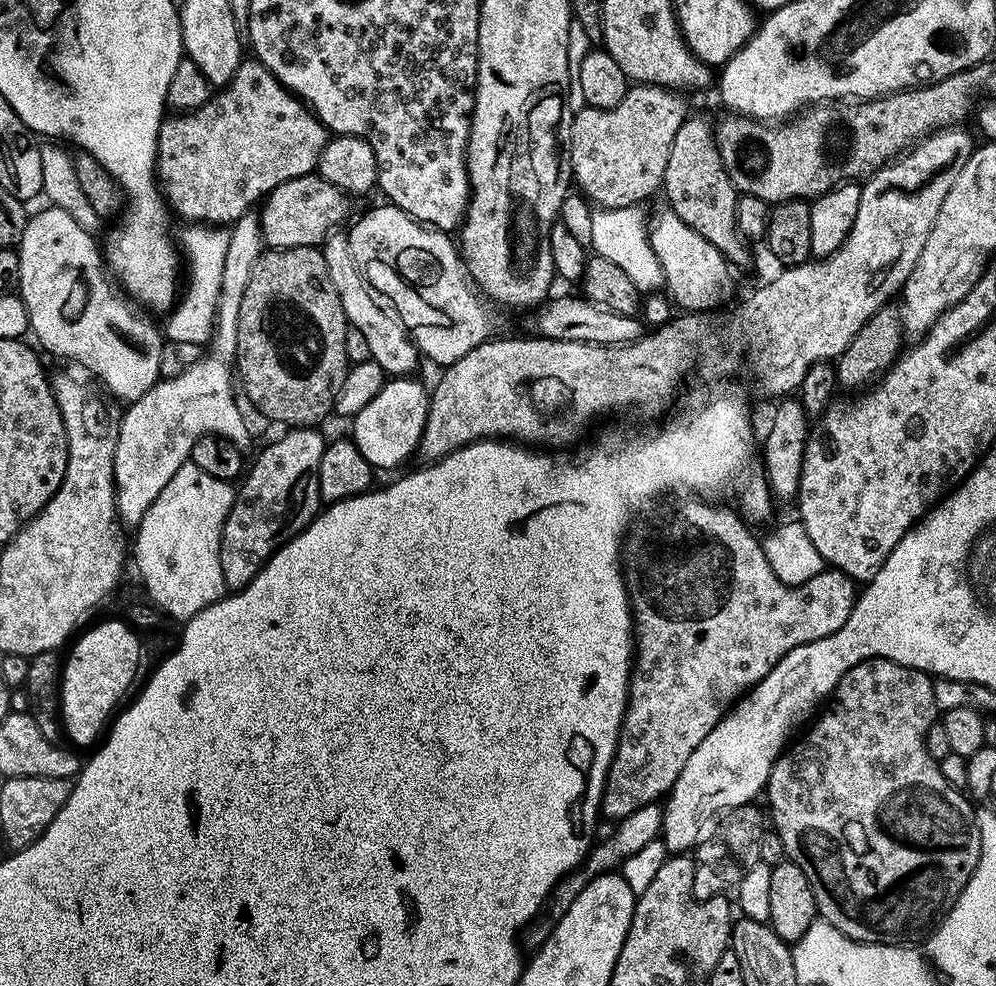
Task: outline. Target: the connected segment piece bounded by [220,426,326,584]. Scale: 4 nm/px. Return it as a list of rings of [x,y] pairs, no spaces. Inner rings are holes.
[[[312,426],[293,427],[273,444],[266,445],[253,464],[251,461],[220,535],[220,561],[225,584],[229,580],[250,583],[276,551],[278,542],[292,539],[321,511],[319,464],[326,437],[316,431],[320,430]]]

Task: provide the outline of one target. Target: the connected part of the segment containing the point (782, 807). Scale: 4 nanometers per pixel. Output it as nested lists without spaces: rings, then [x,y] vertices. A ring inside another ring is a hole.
[[[879,658],[863,660],[858,666],[846,670],[846,674],[828,697],[826,707],[815,720],[816,725],[793,748],[791,745],[787,751],[776,757],[768,775],[766,797],[768,796],[768,804],[772,807],[770,824],[782,840],[785,857],[793,860],[802,870],[802,874],[806,874],[814,890],[819,919],[832,924],[851,940],[859,940],[862,944],[900,944],[915,941],[912,940],[915,936],[927,937],[940,923],[944,913],[954,906],[958,894],[962,894],[970,874],[974,874],[978,866],[980,857],[980,826],[977,809],[972,809],[973,801],[961,789],[946,782],[940,769],[940,761],[934,759],[926,750],[926,734],[930,726],[938,720],[933,677],[927,672],[902,666],[898,662]]]

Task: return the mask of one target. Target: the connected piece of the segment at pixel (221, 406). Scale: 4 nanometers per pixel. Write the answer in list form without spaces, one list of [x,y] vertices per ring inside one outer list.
[[[257,211],[244,212],[230,231],[230,247],[224,263],[218,313],[213,337],[208,346],[211,356],[206,357],[201,364],[190,365],[176,381],[165,379],[164,388],[162,384],[151,393],[150,401],[161,412],[156,420],[157,426],[164,431],[160,440],[151,440],[144,429],[148,424],[148,408],[144,400],[131,401],[120,419],[120,437],[114,456],[114,478],[116,510],[125,525],[139,525],[146,510],[150,510],[158,494],[162,494],[166,482],[174,478],[181,466],[189,463],[190,445],[198,437],[225,436],[243,452],[249,451],[252,444],[248,424],[236,405],[235,394],[232,393],[231,380],[234,380],[238,312],[241,310],[242,294],[245,293],[253,266],[263,255],[266,245]]]

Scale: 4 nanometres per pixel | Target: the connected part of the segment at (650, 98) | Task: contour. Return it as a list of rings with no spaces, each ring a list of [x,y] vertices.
[[[636,84],[613,108],[581,107],[581,112],[572,120],[572,129],[566,132],[566,156],[572,159],[570,172],[580,183],[579,191],[593,205],[605,208],[630,208],[640,206],[643,200],[661,191],[666,174],[666,158],[670,158],[670,146],[678,126],[689,115],[679,91],[669,90],[655,84]]]

